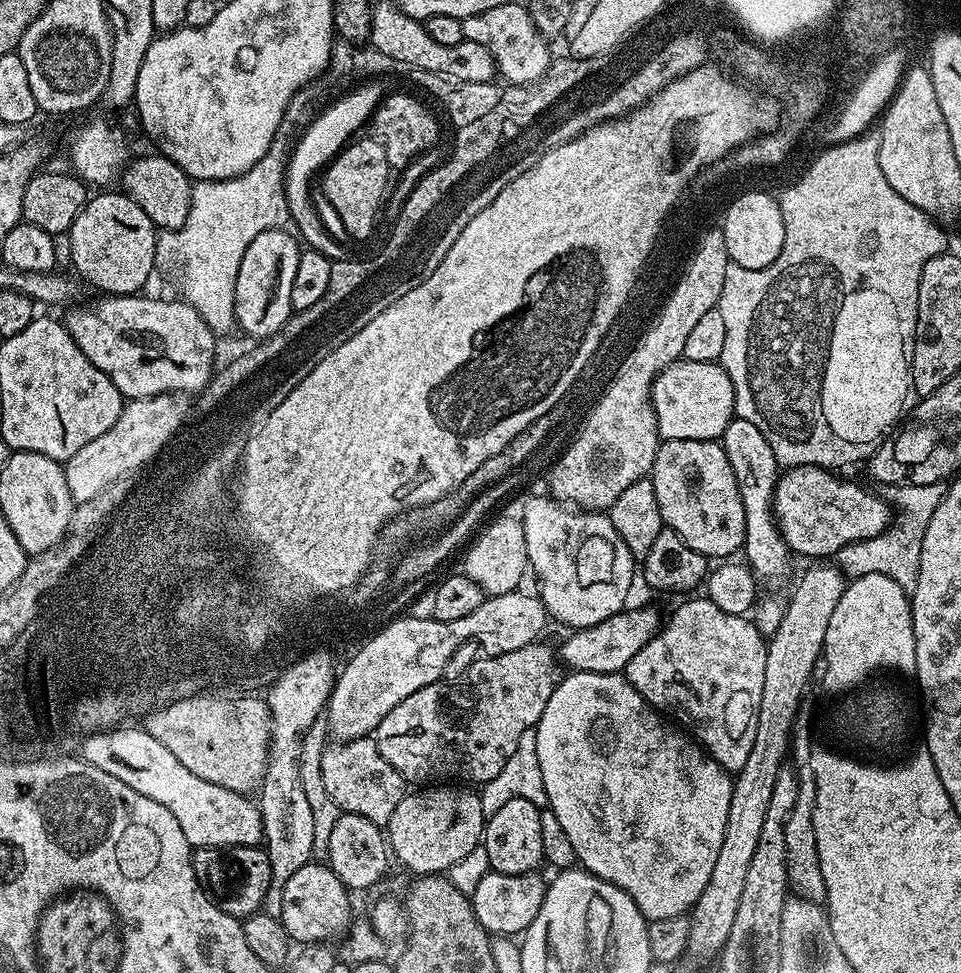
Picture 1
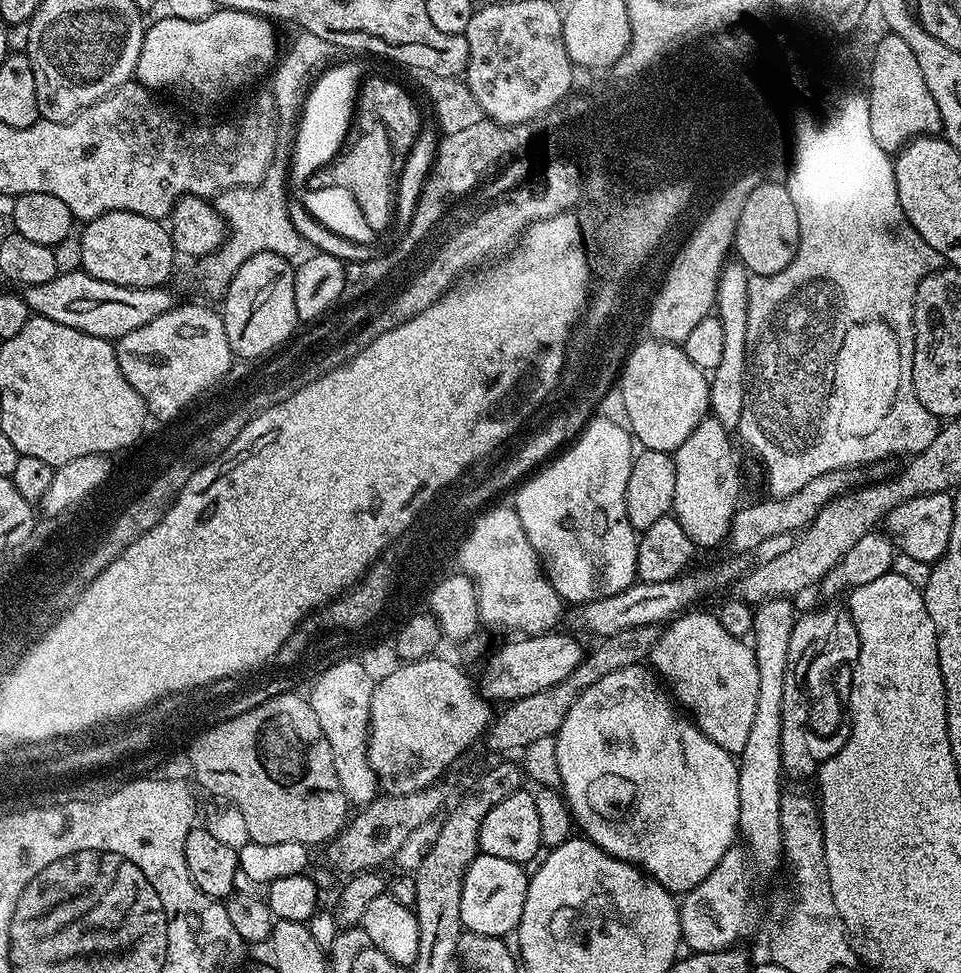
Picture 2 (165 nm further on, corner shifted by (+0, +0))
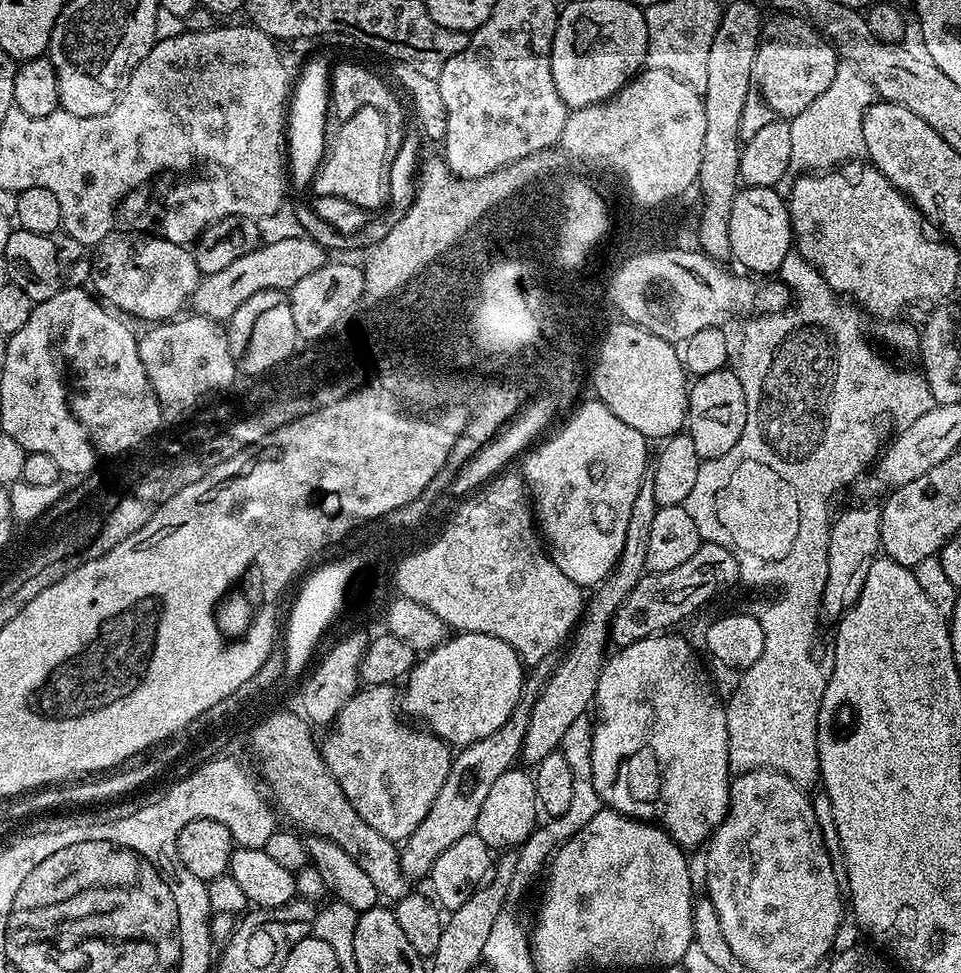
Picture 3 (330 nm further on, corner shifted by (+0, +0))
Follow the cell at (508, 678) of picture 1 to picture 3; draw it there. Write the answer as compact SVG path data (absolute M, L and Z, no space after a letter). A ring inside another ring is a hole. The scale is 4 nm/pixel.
M369 684L357 690L350 702L342 706L342 710L327 729L328 737L320 744L320 753L324 756L326 766L330 774L334 774L350 806L354 806L357 814L370 827L378 830L382 838L393 842L407 840L408 836L414 834L418 824L426 818L427 811L438 797L438 792L450 773L453 759L449 745L431 732L421 730L411 723L400 724L400 716L402 717L402 712L398 707L397 689L391 684Z

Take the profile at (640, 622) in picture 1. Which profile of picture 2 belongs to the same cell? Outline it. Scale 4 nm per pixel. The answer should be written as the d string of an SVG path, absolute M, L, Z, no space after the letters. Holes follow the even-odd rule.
M560 630L545 632L539 636L525 635L523 638L512 638L509 644L504 644L500 648L500 652L496 652L484 664L484 669L480 672L480 680L478 676L478 687L481 696L489 702L511 702L518 698L526 698L530 694L538 694L538 690L546 690L550 686L558 686L558 682L562 682L570 673L580 665L580 661L584 659L585 649L580 649L580 644L575 635L565 634L563 636Z

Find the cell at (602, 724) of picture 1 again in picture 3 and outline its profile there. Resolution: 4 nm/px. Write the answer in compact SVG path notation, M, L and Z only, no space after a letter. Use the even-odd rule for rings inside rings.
M661 634L651 636L645 640L634 642L630 646L613 651L605 659L604 668L600 671L596 698L594 727L592 729L592 773L594 774L594 790L598 790L601 805L607 806L614 812L624 816L631 816L633 820L651 822L664 829L674 843L685 850L691 850L705 843L715 832L724 816L728 813L728 790L730 787L730 773L728 771L728 731L726 730L726 708L718 697L712 693L712 684L696 657L696 652L680 636L676 634Z

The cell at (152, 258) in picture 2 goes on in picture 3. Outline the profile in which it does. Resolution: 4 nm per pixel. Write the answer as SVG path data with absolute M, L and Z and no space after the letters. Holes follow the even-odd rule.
M111 232L94 248L91 287L101 301L107 302L125 317L137 316L147 322L179 317L196 292L200 279L195 255L185 245L175 244L161 236Z

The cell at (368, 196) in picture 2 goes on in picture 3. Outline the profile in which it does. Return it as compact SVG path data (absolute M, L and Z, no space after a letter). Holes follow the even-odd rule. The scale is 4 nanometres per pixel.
M363 108L358 110L352 118L339 121L340 129L331 137L327 145L323 160L316 171L310 185L316 196L336 195L344 198L360 208L367 210L380 210L386 204L386 169L390 163L388 151L388 127L386 118L378 110Z

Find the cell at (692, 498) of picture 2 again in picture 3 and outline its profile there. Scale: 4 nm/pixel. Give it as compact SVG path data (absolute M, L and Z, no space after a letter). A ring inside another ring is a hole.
M723 368L714 370L714 374L697 376L691 381L688 389L688 414L686 417L686 434L690 442L694 442L694 450L700 455L701 461L711 462L726 454L742 438L742 426L746 426L746 400L742 394L742 382L736 377L735 371Z

